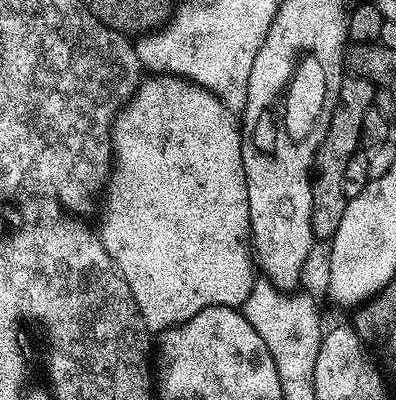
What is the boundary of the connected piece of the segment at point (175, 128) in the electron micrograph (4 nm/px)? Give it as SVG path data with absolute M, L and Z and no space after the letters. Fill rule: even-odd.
M152 74L145 77L112 124L112 170L102 194L104 211L100 214L98 233L106 252L110 252L114 264L130 284L130 292L134 292L134 300L142 312L142 320L149 332L168 330L182 324L190 320L190 316L202 312L202 308L243 307L244 301L250 296L254 281L254 251L250 241L252 225L248 211L248 177L242 164L243 139L241 123L227 101L219 93L200 86L190 78L182 78L179 74Z

